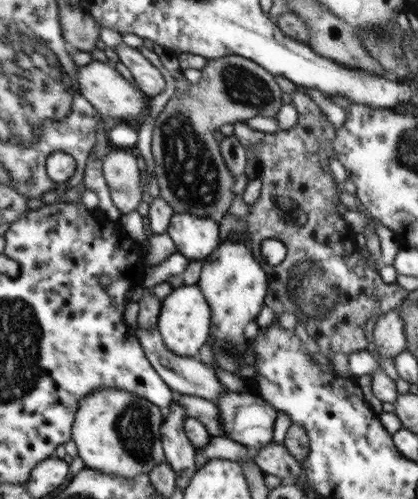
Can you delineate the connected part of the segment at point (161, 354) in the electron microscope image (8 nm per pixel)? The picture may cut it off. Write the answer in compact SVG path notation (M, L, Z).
M157 325L148 330L143 330L139 327L136 332L147 359L175 394L193 395L215 402L224 391L228 391L225 385L215 376L215 370L211 365L204 364L197 357L180 356L169 350Z

